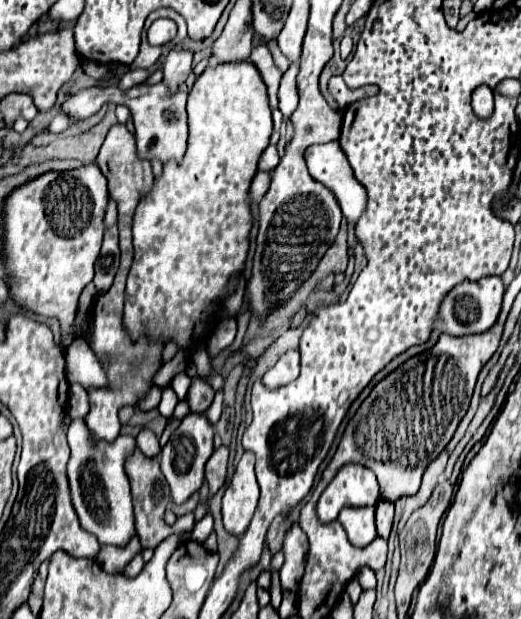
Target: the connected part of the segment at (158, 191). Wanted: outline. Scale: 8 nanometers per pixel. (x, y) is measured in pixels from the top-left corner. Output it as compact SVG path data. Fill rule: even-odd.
M243 60L243 62L223 62L219 66L207 66L203 70L203 74L195 80L195 84L193 84L193 88L189 92L187 114L189 114L189 146L187 146L183 162L179 166L175 162L167 162L163 166L161 178L155 178L155 184L153 184L151 192L147 196L143 196L143 200L139 202L137 212L135 212L135 220L133 220L135 258L133 258L133 264L131 264L131 270L129 270L129 278L127 278L125 314L123 314L123 324L125 324L125 328L127 328L127 332L131 334L133 340L137 340L145 332L151 338L163 338L165 342L169 338L175 338L179 348L181 346L191 348L197 340L201 340L205 336L207 322L217 322L217 304L221 302L231 276L237 276L243 270L243 264L245 264L245 258L247 258L247 248L249 248L249 238L247 236L249 236L249 228L251 228L251 212L249 212L247 192L249 192L251 178L255 176L255 170L257 170L257 160L259 160L261 152L267 148L269 136L273 132L273 120L271 120L267 86L265 86L265 82L261 78L261 72L249 60Z

